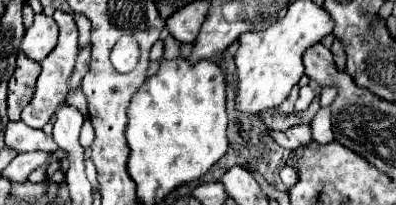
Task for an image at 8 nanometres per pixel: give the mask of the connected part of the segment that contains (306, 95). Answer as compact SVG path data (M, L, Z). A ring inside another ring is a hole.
M307 85L307 87L301 87L301 93L299 93L299 99L297 99L297 103L295 103L295 113L301 113L301 111L305 111L309 105L311 105L311 101L315 99L315 93L313 93L313 89Z

